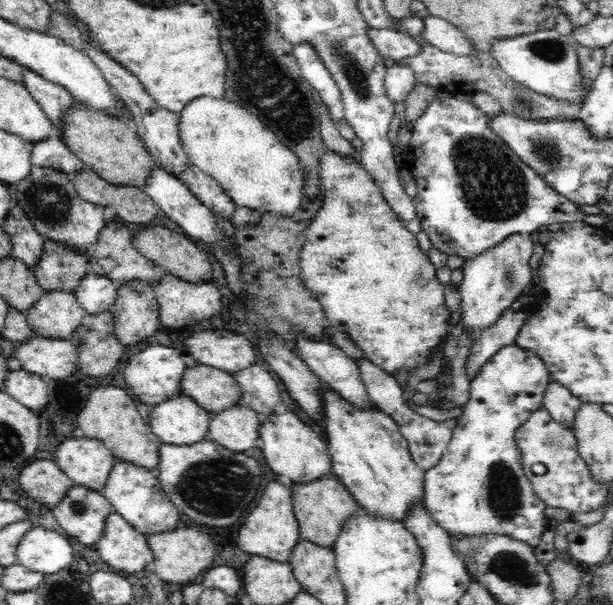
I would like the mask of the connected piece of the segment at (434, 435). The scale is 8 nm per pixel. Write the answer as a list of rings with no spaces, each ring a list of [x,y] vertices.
[[[362,358],[357,363],[360,370],[360,378],[362,378],[362,382],[364,382],[366,390],[368,390],[368,395],[372,398],[377,409],[384,411],[398,424],[400,434],[409,443],[409,450],[416,465],[425,472],[432,469],[444,455],[453,435],[453,430],[456,428],[457,419],[448,419],[438,423],[438,421],[432,421],[428,417],[418,415],[416,411],[412,411],[407,406],[407,403],[402,398],[404,391],[392,374],[386,373],[380,366],[370,362],[368,359]]]

